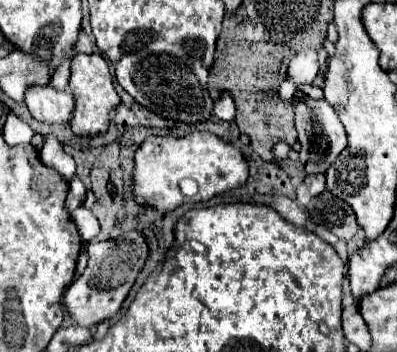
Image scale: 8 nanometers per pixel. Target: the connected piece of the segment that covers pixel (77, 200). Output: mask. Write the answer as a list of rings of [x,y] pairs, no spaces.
[[[74,175],[74,177],[72,177],[72,183],[70,183],[68,201],[66,201],[68,211],[74,211],[76,207],[80,207],[80,205],[84,203],[84,199],[86,199],[86,187],[84,187],[84,183],[78,179],[78,175]]]

